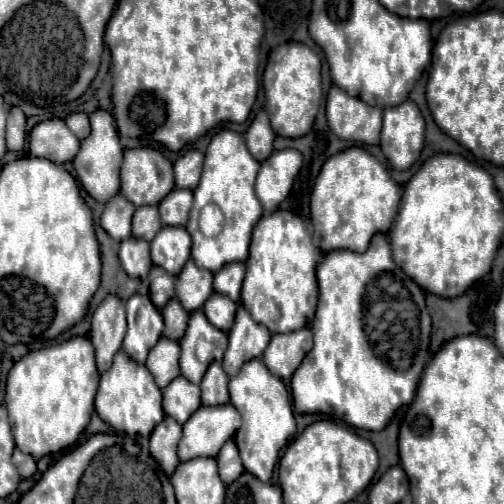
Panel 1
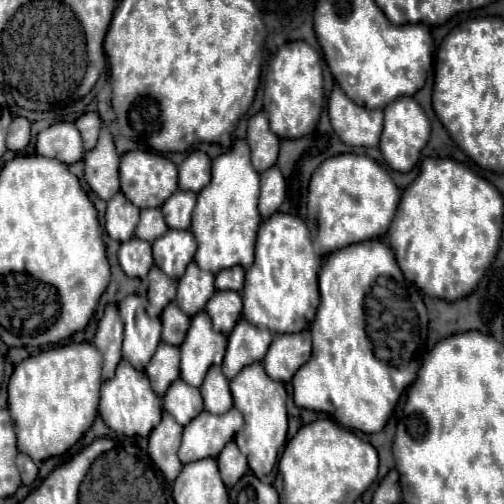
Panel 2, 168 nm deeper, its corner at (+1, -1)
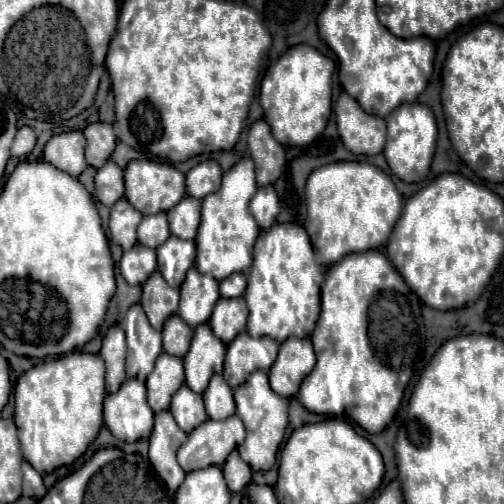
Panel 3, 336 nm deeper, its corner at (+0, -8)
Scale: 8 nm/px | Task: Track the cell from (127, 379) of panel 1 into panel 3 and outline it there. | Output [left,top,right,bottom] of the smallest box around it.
[104,378,154,442]

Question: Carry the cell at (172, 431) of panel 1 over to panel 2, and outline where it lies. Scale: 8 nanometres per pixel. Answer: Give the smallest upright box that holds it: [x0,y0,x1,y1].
[149,411,183,483]

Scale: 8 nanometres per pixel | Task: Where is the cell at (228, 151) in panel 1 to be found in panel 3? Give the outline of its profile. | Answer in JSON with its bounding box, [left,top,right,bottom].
[196,158,260,280]

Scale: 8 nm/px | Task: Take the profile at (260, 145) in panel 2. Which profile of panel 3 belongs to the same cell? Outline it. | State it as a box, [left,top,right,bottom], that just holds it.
[248,120,286,186]

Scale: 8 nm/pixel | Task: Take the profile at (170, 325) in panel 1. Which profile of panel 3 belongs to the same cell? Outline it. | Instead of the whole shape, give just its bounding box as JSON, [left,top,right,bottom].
[162,314,192,358]

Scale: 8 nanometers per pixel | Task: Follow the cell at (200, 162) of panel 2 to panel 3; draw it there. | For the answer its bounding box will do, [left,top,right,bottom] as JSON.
[186,160,222,200]

